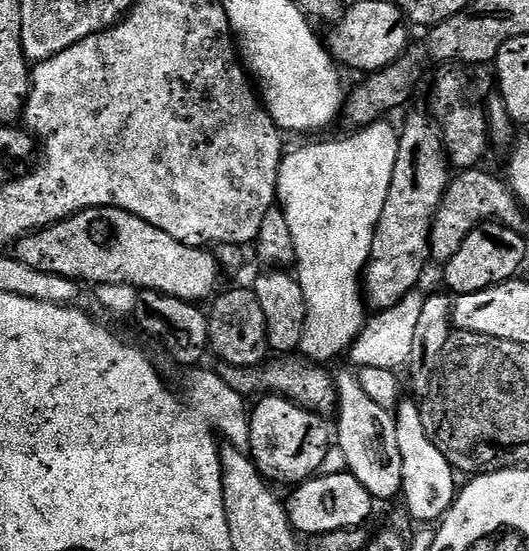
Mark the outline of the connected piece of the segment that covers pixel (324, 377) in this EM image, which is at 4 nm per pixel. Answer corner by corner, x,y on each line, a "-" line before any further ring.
285,354
280,358
270,359
264,364
258,364
255,368
240,368
226,364
219,373
223,382
231,386
232,390
238,391
243,397
260,398
266,394
285,396
288,400
310,408
318,416
329,418
338,411
339,405
334,373
332,371
329,373
325,368
328,367
312,360
306,360
304,355

